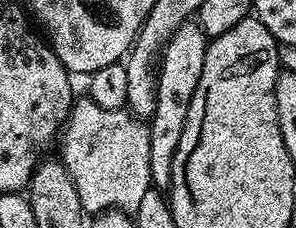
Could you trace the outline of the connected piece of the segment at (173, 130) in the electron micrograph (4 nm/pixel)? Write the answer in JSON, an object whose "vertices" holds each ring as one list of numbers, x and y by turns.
{"vertices":[[187,21,177,29,174,37,164,46,158,63,156,81,156,108,147,120,150,139,150,179,156,189,167,189,172,185,172,158,182,139,182,129,186,125,186,113,190,113,190,101,194,89,198,89,198,77,202,77,202,64,206,61,209,38,200,24]]}

